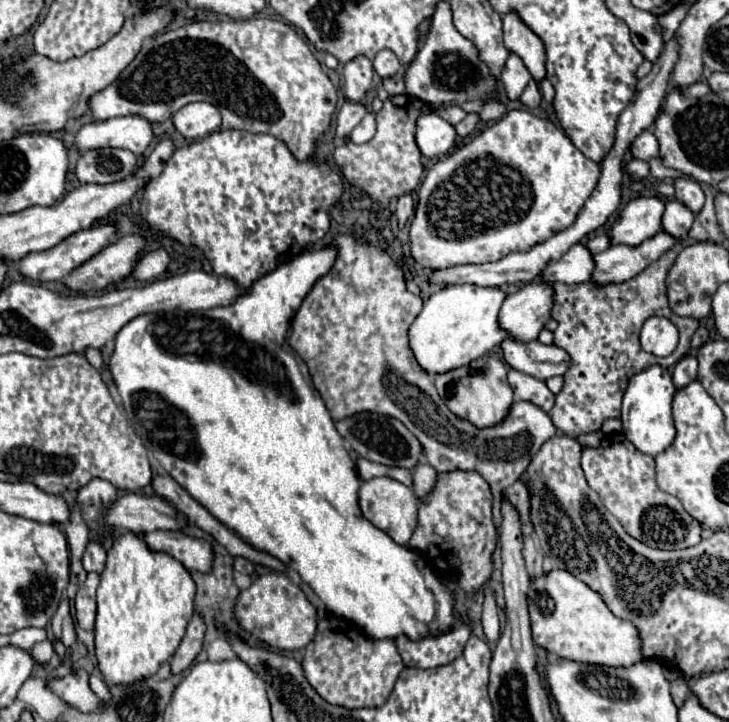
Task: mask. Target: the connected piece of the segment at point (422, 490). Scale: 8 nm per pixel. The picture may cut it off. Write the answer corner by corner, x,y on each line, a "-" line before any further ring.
419,462
415,466
415,472
413,472
413,490
417,496
427,496
431,492
431,488
435,486
435,476
437,472
433,470
433,466
425,464
425,462

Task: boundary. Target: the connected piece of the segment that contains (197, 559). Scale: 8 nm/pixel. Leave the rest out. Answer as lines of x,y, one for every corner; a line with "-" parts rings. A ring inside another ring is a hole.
145,532
141,534
141,540
149,546
153,552
165,552
179,560
187,570
197,570
197,572
207,572
211,570
211,560
213,560
213,550
209,542
189,538
183,532

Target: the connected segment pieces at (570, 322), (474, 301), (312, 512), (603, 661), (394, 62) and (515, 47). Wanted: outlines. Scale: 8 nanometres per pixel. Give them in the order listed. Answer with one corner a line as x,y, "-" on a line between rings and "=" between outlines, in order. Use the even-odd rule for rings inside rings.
677,250
665,252
657,262
647,266
641,274
631,280
597,286
595,282
583,282
575,286
565,286
561,282
553,284
555,288
555,306
551,316
559,322
553,344
563,348
571,356
571,366
565,372
565,384
555,398
555,406
549,412
553,418
553,426
571,438
579,438
581,434
601,430
603,422
609,418
621,416
621,398
625,394
627,380
633,372
643,370
645,366
659,364
659,366
673,366
683,356
689,354
691,336
699,326
697,318
677,316
669,310
667,300
667,286
665,278
677,258
-
651,316
665,316
671,320
679,330
679,344
673,354
665,358
657,358
645,352
639,344
639,332
647,318
-
625,354
627,360
623,366
617,366
619,356
=
475,284
445,286
435,292
409,328
409,344
419,366
429,374
447,372
469,364
499,346
509,332
499,326
499,310
507,294
501,288
481,288
=
333,244
307,250
259,278
247,294
225,308
141,314
115,336
109,370
127,418
145,448
203,508
253,548
297,570
329,612
353,620
369,638
407,634
417,640
451,628
455,622
453,596
419,552
395,544
363,518
357,504
361,480
355,464
343,448
343,438
337,434
321,394
313,382
309,384
307,366
287,342
293,314
317,278
331,270
335,258
=
549,570
529,584
529,616
533,640
549,654
581,664
631,666
641,658
641,640
635,626
611,614
601,596
567,570
=
381,50
373,58
373,68
375,68
375,72
381,78
389,78
389,76
393,76
401,68
401,64
399,64
399,60
395,58
395,54
391,50
=
515,10
503,16
503,32
505,32
505,46
507,50
521,56
525,66
529,68
535,82
545,78
545,48
541,38
521,22

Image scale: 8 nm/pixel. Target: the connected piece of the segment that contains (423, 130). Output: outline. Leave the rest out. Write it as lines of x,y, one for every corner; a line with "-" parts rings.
427,114
417,120
415,140
421,154
427,158
445,156
455,146
455,138
455,128
437,114

